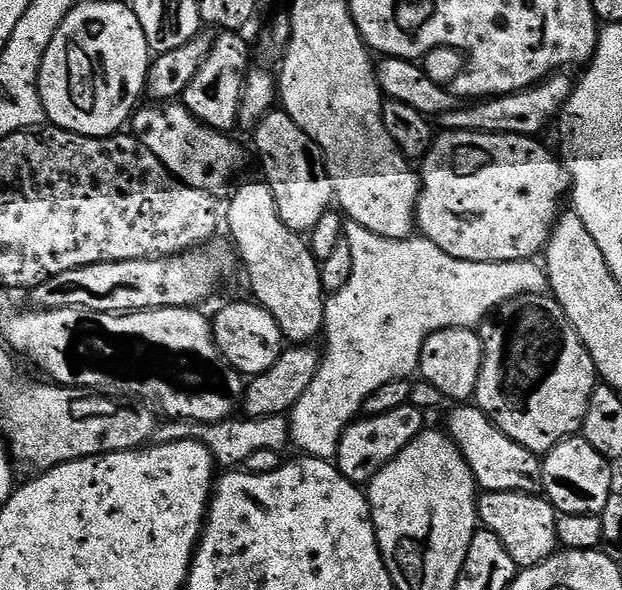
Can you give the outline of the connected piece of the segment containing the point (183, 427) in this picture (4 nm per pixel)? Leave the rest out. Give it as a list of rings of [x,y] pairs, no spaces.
[[[250,416],[247,418],[233,418],[224,420],[221,424],[199,424],[193,420],[174,420],[165,423],[159,429],[161,441],[197,440],[212,451],[213,461],[217,465],[225,464],[225,469],[236,470],[244,465],[246,458],[250,458],[258,450],[274,450],[278,453],[285,451],[290,444],[290,426],[288,416]]]

